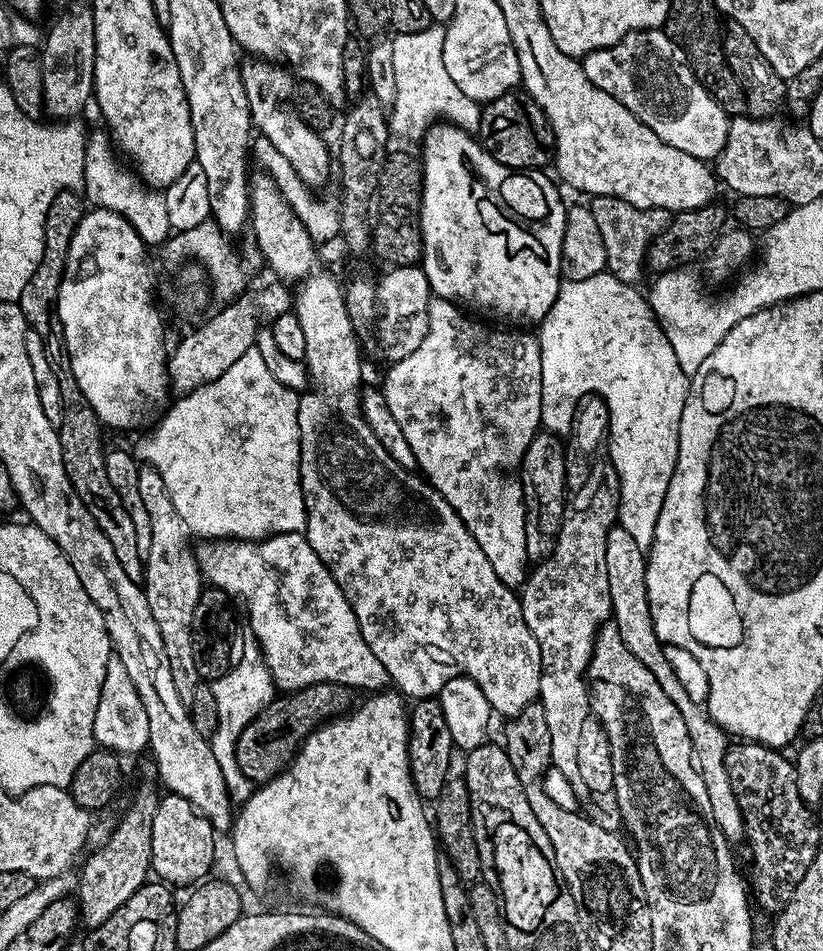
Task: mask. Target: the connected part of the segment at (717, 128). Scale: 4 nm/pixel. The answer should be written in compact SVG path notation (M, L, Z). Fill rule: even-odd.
M646 28L643 32L626 34L626 38L614 46L594 50L583 57L582 63L586 78L590 78L598 90L606 90L611 96L622 93L622 106L650 126L662 142L699 160L715 161L724 149L730 117L698 83L687 63L681 62L678 56L676 61L675 55L666 33L660 28Z

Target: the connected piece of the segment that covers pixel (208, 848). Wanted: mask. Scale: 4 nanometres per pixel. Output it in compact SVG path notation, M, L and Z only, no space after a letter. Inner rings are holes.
M164 794L160 796L158 810L154 810L154 822L150 826L150 854L152 872L169 885L195 885L209 875L216 860L217 833L212 823L186 798Z

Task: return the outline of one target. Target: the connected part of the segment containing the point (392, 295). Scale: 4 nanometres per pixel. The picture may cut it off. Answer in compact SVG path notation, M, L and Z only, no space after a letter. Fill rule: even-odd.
M395 266L387 269L388 273L376 285L376 300L382 309L378 320L380 344L388 348L389 361L395 362L406 358L418 348L428 329L428 301L433 299L432 288L420 266Z

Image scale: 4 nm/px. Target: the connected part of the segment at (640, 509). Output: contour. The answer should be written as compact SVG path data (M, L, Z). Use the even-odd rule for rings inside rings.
M605 270L594 274L594 278L582 278L581 280L564 280L558 290L558 298L554 298L554 306L550 306L548 313L538 325L538 339L540 341L540 353L542 354L542 414L540 415L543 427L553 435L563 435L564 431L569 431L570 423L575 415L575 407L581 399L587 395L593 395L595 392L602 392L602 395L611 401L612 407L612 424L614 424L614 434L616 434L616 424L618 420L628 420L630 422L640 422L640 452L624 456L620 452L618 442L614 440L614 452L616 462L620 467L620 473L624 480L624 490L620 494L618 505L618 516L622 521L622 526L634 542L642 549L652 547L654 538L654 526L658 526L658 514L662 514L662 502L666 502L666 490L670 486L670 478L674 474L674 466L678 458L678 442L680 441L680 423L682 422L682 406L686 406L688 397L688 386L690 377L684 373L682 366L678 362L678 356L674 354L674 346L666 338L666 334L660 329L660 321L652 314L652 308L648 305L647 295L643 291L639 292L639 287L631 284L624 284L618 278L614 278L612 273Z

